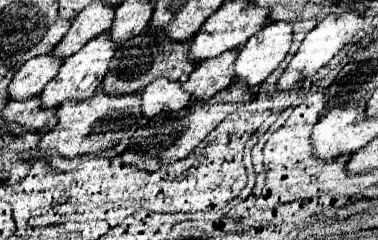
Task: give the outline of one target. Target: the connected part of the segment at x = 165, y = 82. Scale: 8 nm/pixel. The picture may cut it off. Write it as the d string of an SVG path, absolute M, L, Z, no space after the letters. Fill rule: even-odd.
M156 78L142 92L142 114L146 118L154 118L160 112L168 112L168 110L176 112L184 108L190 100L192 96L182 92L178 80Z

